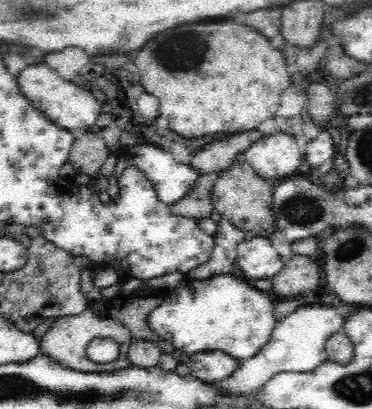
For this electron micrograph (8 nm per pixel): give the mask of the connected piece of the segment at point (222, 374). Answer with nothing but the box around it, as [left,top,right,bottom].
[188,350,240,384]

